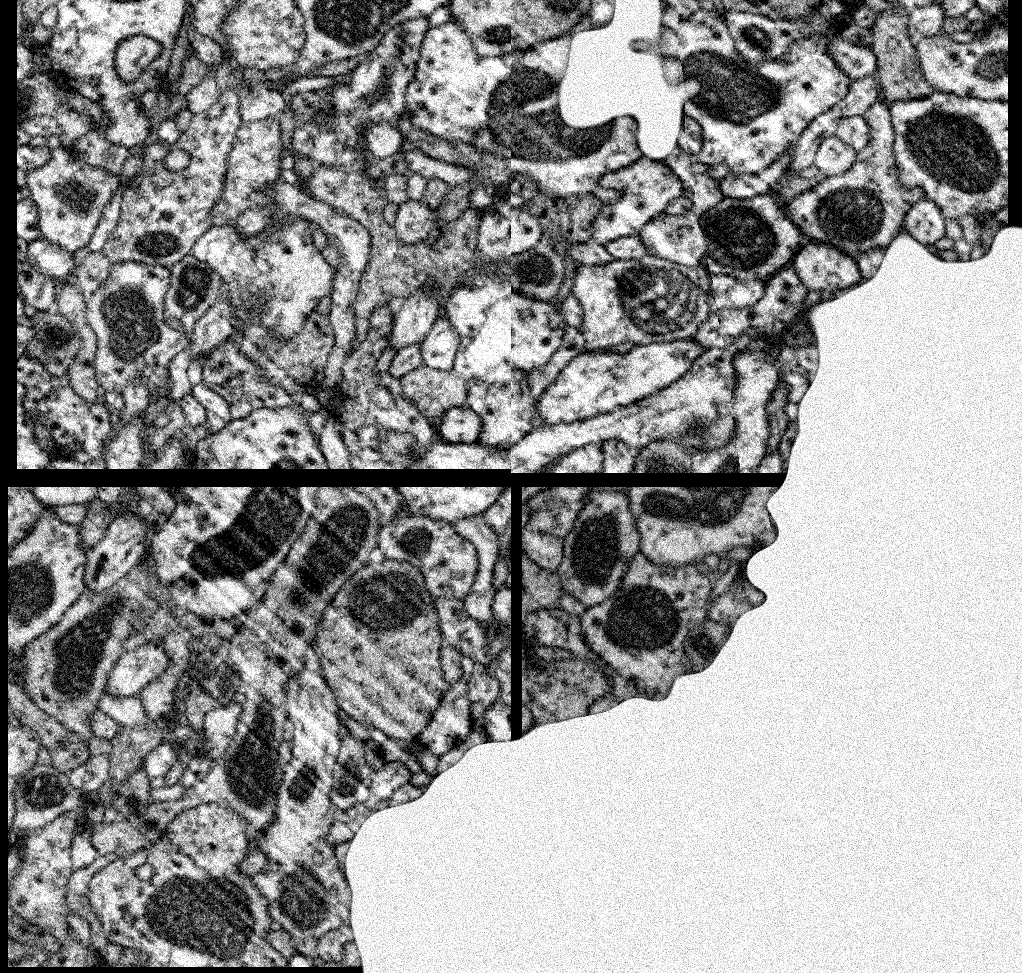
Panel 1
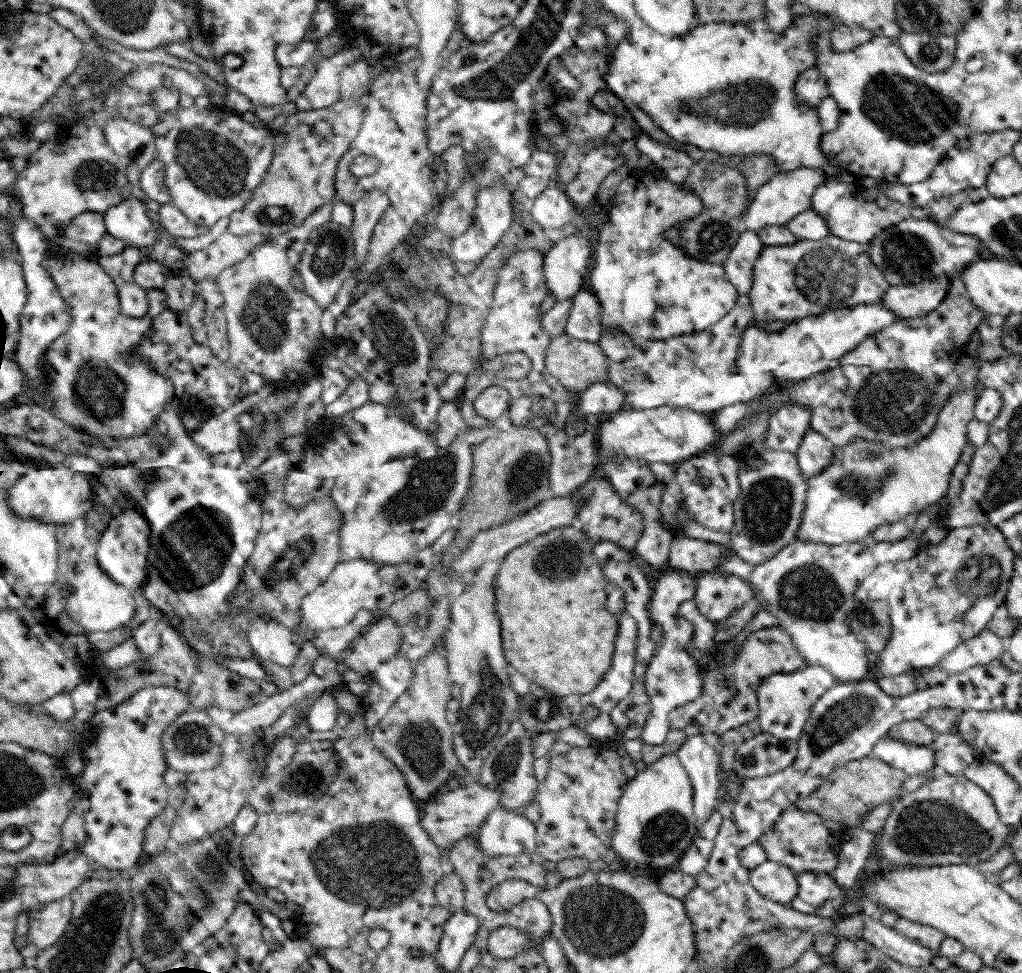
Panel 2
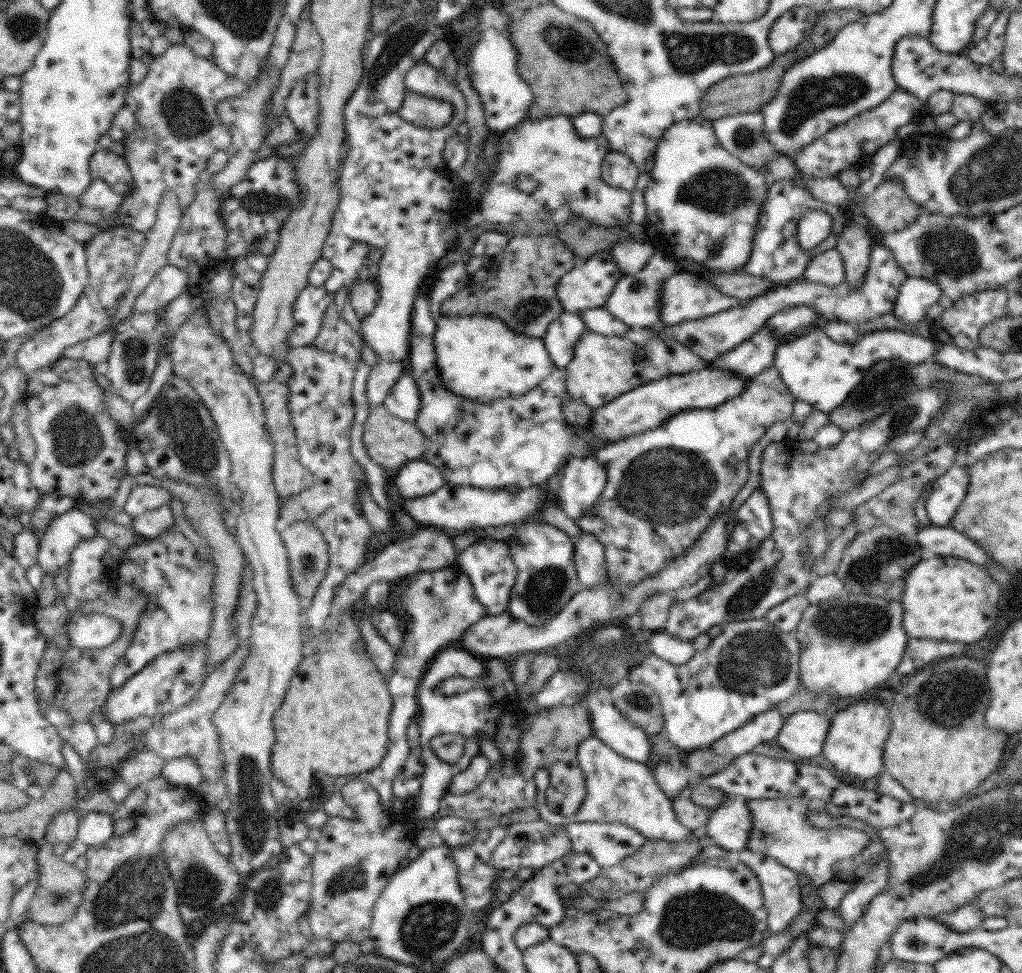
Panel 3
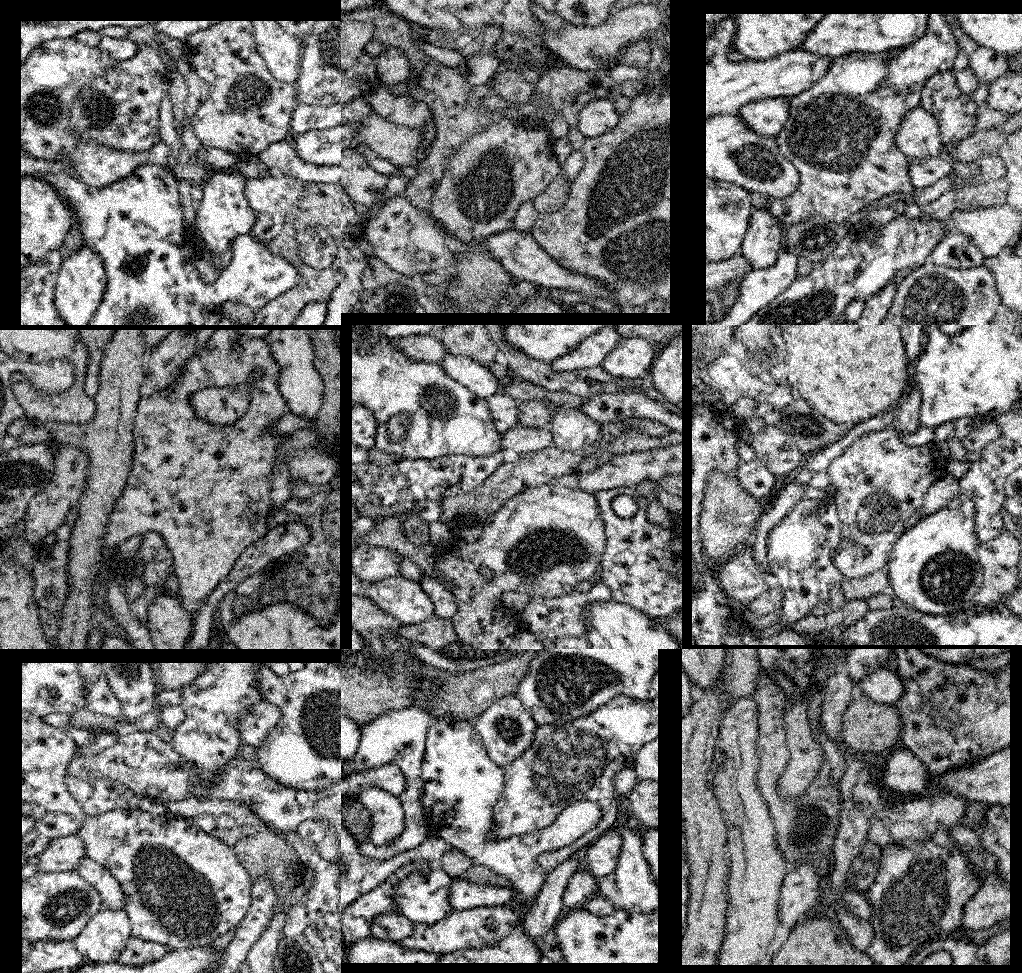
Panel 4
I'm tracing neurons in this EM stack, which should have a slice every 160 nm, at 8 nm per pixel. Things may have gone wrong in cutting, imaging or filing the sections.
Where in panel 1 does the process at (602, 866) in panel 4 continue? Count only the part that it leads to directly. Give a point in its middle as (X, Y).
(835, 156)

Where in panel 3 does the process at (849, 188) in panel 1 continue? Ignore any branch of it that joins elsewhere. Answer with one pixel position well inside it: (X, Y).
(709, 339)

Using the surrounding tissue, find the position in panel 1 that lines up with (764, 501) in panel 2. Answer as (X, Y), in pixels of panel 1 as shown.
(594, 529)

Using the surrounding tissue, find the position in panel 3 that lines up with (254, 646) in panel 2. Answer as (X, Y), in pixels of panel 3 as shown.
(25, 759)

